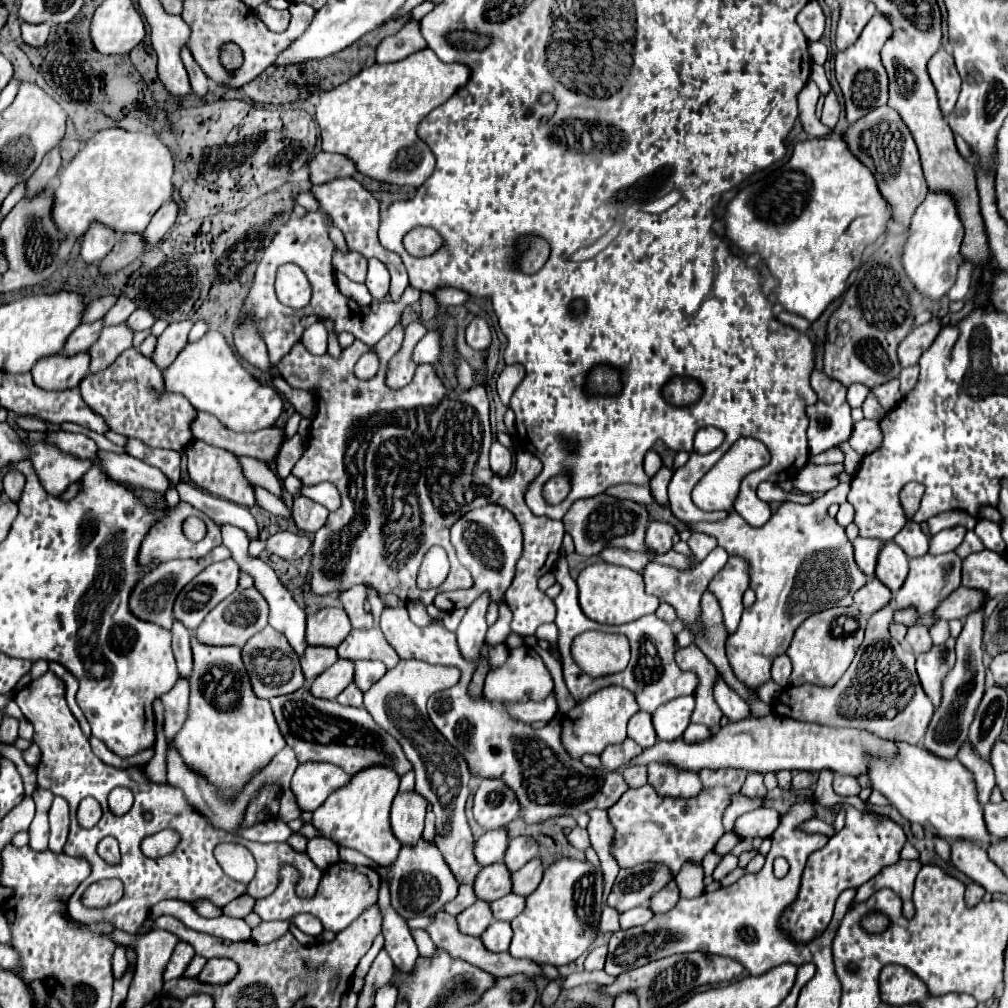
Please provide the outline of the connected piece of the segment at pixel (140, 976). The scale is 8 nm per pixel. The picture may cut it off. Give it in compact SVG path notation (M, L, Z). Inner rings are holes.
M116 929L110 934L110 939L116 945L134 945L138 953L138 973L132 979L128 999L158 997L162 991L162 971L178 943L178 937L162 929L152 929L144 935L130 935Z

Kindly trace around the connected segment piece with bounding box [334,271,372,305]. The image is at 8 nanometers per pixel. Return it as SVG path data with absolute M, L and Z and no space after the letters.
M340 271L334 273L334 281L336 281L340 293L344 293L348 299L354 299L358 305L370 305L370 303L372 303L372 297L370 297L366 285L360 285L360 283L350 281L350 279L348 279L344 273L340 273Z

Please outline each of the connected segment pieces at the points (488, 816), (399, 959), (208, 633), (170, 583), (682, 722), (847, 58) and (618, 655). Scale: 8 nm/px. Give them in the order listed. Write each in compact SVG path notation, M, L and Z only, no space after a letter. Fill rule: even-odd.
M498 777L482 779L474 795L474 817L482 829L496 829L508 825L520 813L516 793L498 781Z
M388 885L380 887L380 899L378 901L382 907L382 915L384 915L384 923L382 923L384 949L392 957L392 961L398 969L404 969L404 973L412 973L412 969L416 967L418 947L410 935L406 919L400 917L390 905Z
M256 587L236 589L224 601L220 601L198 625L196 639L204 645L236 645L242 647L252 635L268 625L268 603Z
M224 545L216 547L212 553L208 553L204 559L182 559L182 561L166 561L166 563L160 563L156 565L156 569L150 569L132 589L132 597L130 597L130 609L132 609L132 615L134 617L140 617L142 621L148 621L148 623L156 623L164 629L172 629L172 605L174 605L174 599L176 599L176 593L180 593L180 589L192 581L206 565L214 563L214 561L220 561L220 559L230 559L232 555L228 553L228 549Z
M678 697L664 705L660 705L652 713L652 723L658 739L674 741L680 739L690 723L690 715L694 709L694 697Z
M878 11L868 21L868 25L862 31L860 39L856 41L856 45L852 45L846 51L840 51L836 55L836 79L844 93L846 119L850 125L854 121L858 121L860 117L864 117L866 113L870 113L872 109L888 103L888 75L880 61L880 49L888 41L888 37L892 37L892 25L890 25L888 17L884 17L884 13Z
M584 631L572 643L576 663L592 677L624 671L630 659L630 645L624 635Z

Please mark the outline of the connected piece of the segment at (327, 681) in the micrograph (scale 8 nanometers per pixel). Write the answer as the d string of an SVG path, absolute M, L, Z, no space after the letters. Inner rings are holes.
M338 659L332 667L328 667L322 675L318 675L312 685L310 693L320 699L336 699L354 677L354 663L346 659Z

